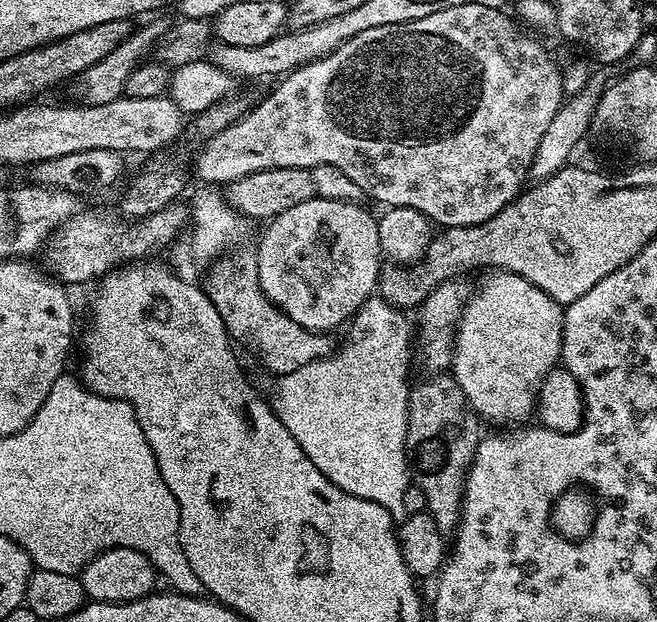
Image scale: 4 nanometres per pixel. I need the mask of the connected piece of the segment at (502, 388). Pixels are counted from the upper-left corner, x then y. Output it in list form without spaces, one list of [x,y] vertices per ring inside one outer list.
[[[492,270],[489,273],[489,276],[481,282],[480,289],[477,292],[473,291],[464,305],[460,323],[456,327],[450,375],[458,382],[458,386],[462,386],[462,394],[466,394],[468,404],[481,421],[489,420],[492,426],[520,426],[533,419],[536,411],[536,392],[542,386],[548,371],[557,367],[558,361],[561,359],[560,343],[564,337],[564,308],[558,302],[554,302],[554,298],[550,298],[550,294],[538,290],[538,286],[534,286],[534,282],[526,282],[526,278],[522,278],[518,274],[501,270]]]

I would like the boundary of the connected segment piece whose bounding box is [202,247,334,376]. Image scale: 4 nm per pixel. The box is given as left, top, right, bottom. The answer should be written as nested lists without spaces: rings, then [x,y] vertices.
[[[251,247],[243,248],[229,251],[215,265],[217,268],[202,280],[205,294],[210,302],[214,302],[218,314],[222,314],[222,322],[229,333],[245,332],[253,350],[260,355],[261,362],[276,376],[285,376],[290,374],[290,370],[298,370],[298,366],[306,366],[322,356],[329,356],[334,351],[334,340],[332,344],[331,338],[325,334],[298,326],[294,318],[266,298],[258,278],[256,253]]]

